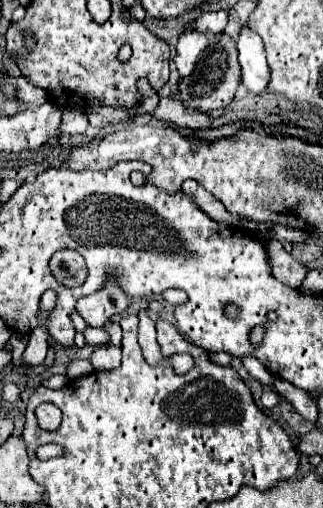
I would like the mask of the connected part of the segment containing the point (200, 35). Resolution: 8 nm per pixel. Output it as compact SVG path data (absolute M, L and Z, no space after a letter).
M186 32L178 38L174 62L176 62L180 76L188 76L194 70L202 50L206 50L208 46L217 41L219 36L212 32Z

